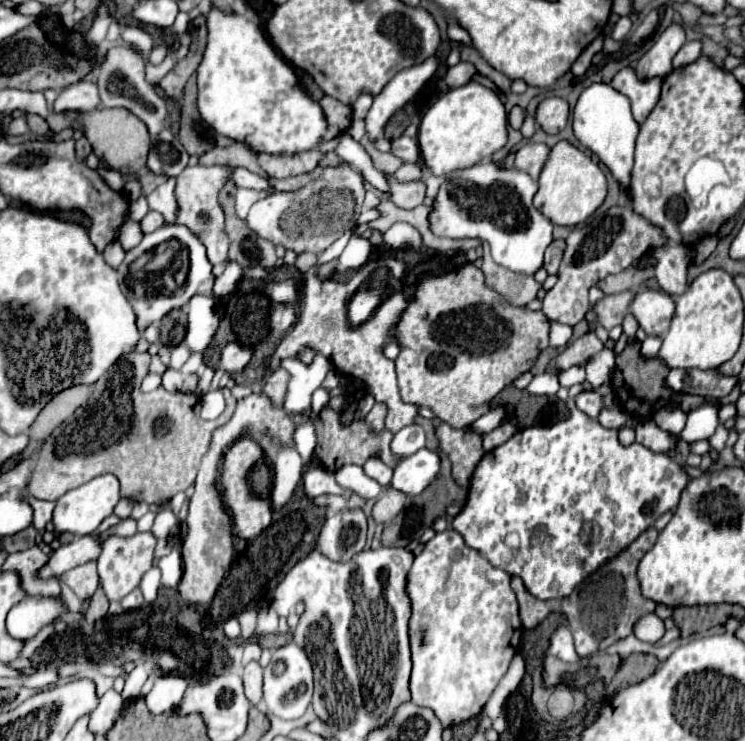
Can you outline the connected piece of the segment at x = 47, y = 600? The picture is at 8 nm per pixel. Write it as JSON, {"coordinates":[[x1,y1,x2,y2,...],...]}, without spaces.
{"coordinates":[[33,595,17,605,13,605,7,613,7,633,13,639,19,639,23,643,31,641,39,635,47,625,57,621,61,615,65,615,67,601,63,595,59,597,45,597,45,595]]}

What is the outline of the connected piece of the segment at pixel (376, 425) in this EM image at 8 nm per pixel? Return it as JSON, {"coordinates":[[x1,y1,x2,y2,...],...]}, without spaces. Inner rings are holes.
{"coordinates":[[375,403,373,409,365,417,365,421,369,423,369,427,373,427,375,431,383,429,383,419,385,419,385,405,381,405,381,403]]}

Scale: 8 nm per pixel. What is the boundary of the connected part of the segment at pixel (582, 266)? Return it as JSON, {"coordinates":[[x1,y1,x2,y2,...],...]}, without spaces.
{"coordinates":[[617,205,601,217,591,217,589,225,585,223,583,227,573,229,567,237,567,249,557,273,559,281,543,299,545,315,551,321,563,325,577,325,581,319,585,319,585,313,589,311,587,291,591,289,591,285,597,285,611,273,621,273,635,259,663,245,667,245,663,229,647,223,647,219,637,215,629,205]]}

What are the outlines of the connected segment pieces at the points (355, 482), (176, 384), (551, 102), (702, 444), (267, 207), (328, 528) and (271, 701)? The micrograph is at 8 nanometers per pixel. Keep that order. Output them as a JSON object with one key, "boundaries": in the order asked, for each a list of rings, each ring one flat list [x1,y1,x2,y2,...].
{"boundaries":[[[343,465,337,473,335,473,339,485,343,485,345,489,351,489,355,491,357,495,365,497,365,499,371,499,371,497,377,497,381,493,381,485,377,481,373,481,371,477,367,477,363,473,363,469,359,467,347,467]],[[167,369,165,373,163,373,163,387,167,389,167,391,179,391,181,387,183,387,183,381,185,381,185,377,183,377,183,373,179,373,179,371,175,371,175,369]],[[561,97,543,99,539,103,539,107,537,107,535,121,549,135,555,135,555,133,563,131,567,121,569,121,569,105,567,105,567,101,561,99]],[[697,441,691,445,691,453,697,453,697,455,711,455,713,461,717,461,719,453,709,445,709,441]],[[345,165,327,167,319,179,311,181,303,189,291,193,277,191,257,201,247,215,247,227,259,237,295,253,321,253,349,229,363,197,363,177,357,171]],[[347,509,343,513,329,515,323,523,317,539,317,549,331,561,345,563,365,549,367,519,363,511]],[[295,641,279,649,273,649,273,657,265,667,263,675,263,701,267,709,281,719,299,719,305,715,311,697,313,697,313,665,307,653]]]}

